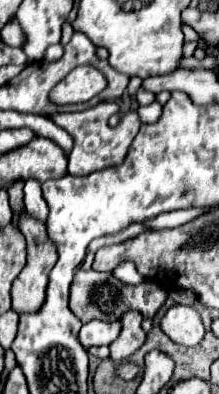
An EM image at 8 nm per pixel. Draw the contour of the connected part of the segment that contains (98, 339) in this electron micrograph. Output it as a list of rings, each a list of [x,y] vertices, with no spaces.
[[[93,321],[93,323],[85,323],[79,331],[79,341],[85,349],[93,347],[93,345],[111,345],[121,333],[121,323],[101,323],[101,321]]]

